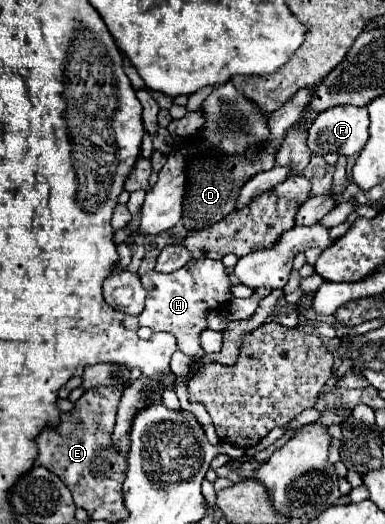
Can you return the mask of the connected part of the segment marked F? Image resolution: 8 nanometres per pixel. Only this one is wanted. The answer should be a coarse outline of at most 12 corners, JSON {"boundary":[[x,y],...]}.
{"boundary":[[333,106],[309,128],[313,154],[353,156],[369,138],[367,108]]}

